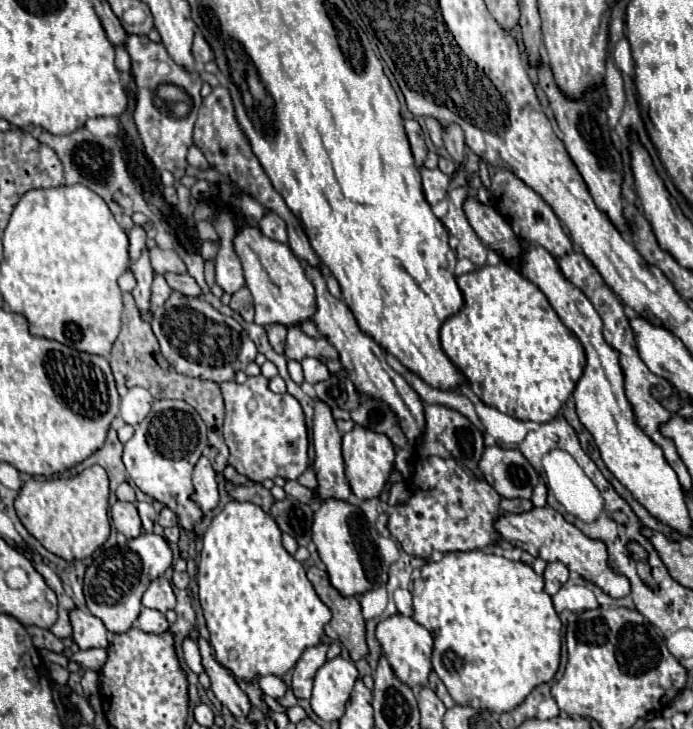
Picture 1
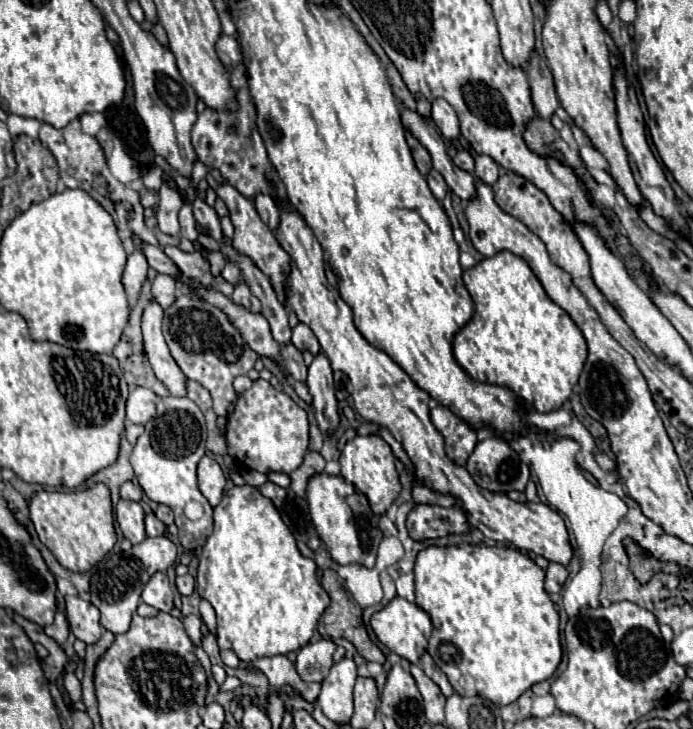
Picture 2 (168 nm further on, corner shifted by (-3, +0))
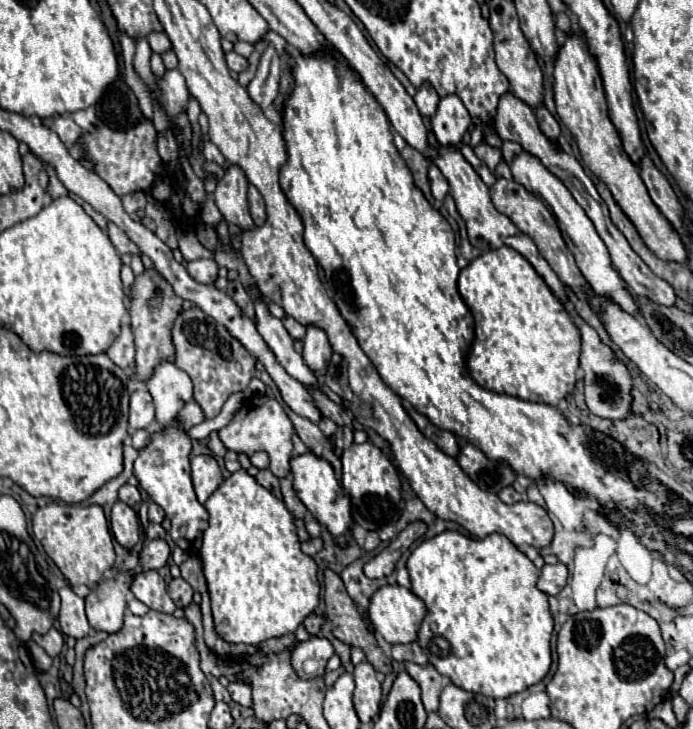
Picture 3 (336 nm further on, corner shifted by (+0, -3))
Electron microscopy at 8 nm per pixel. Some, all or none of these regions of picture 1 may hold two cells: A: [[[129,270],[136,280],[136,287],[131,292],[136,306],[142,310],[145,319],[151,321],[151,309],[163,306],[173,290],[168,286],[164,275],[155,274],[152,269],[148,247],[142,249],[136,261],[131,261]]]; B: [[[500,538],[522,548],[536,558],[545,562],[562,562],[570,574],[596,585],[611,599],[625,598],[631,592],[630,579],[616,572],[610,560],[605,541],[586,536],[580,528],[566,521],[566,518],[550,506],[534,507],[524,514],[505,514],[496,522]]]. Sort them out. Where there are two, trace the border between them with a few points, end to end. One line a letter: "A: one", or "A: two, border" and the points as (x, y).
A: two, border (155, 274), (152, 278), (149, 294), (149, 302), (152, 307)
B: one

